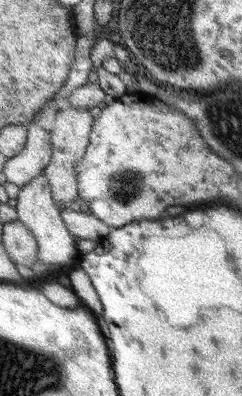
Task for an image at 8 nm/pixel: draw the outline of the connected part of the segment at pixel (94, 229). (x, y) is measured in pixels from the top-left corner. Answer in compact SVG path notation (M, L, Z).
M64 209L63 220L67 223L67 228L72 235L77 236L78 239L98 242L105 238L111 230L102 219L96 218L92 213L84 213L81 210Z

